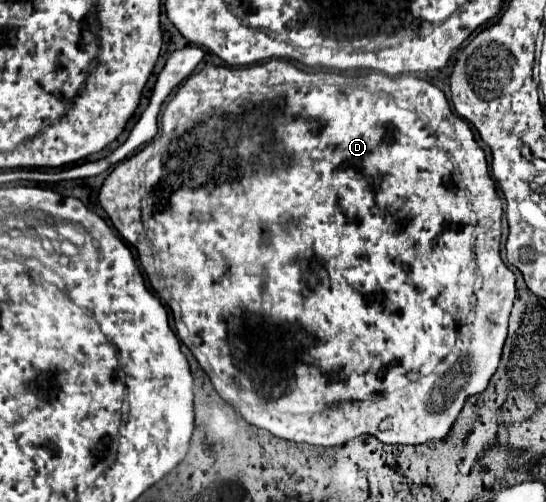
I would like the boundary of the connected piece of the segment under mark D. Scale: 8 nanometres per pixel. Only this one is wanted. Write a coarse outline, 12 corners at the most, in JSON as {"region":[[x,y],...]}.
{"region":[[204,65],[98,201],[250,425],[442,439],[516,297],[416,76]]}

